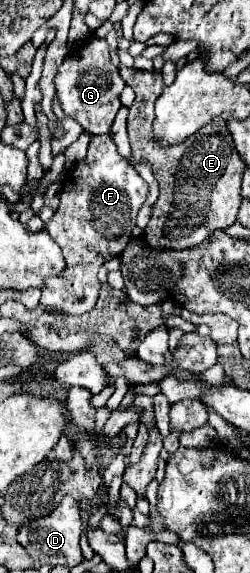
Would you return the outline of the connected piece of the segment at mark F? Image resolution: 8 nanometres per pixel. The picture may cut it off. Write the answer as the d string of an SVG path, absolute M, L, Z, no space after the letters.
M109 134L105 136L95 136L89 144L87 156L83 160L79 160L65 176L63 180L63 190L59 196L59 208L55 210L55 214L51 216L51 220L45 222L45 230L49 232L49 236L61 246L63 258L65 258L65 274L63 278L57 278L57 286L49 286L49 280L43 288L43 296L41 302L49 308L55 306L55 310L63 312L63 314L85 314L89 310L93 310L97 298L99 298L99 280L97 280L97 270L101 268L101 264L113 256L119 256L127 242L129 242L129 234L135 228L135 218L139 208L143 206L145 198L147 198L147 182L135 172L135 168L117 152L117 146L113 142L113 138Z

